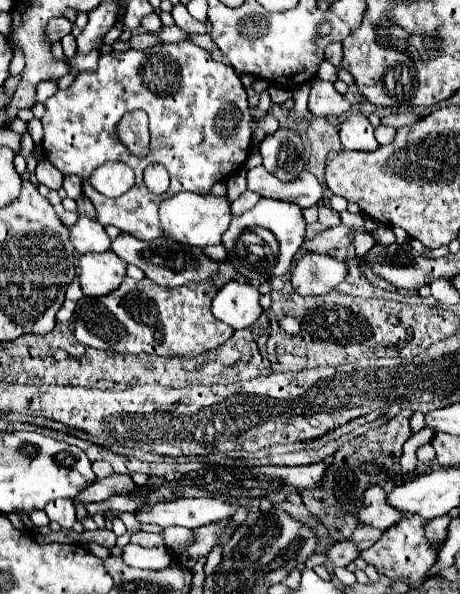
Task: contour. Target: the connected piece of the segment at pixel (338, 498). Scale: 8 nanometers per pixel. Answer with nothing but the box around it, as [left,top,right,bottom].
[302,409,412,543]

